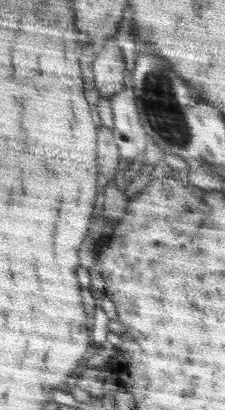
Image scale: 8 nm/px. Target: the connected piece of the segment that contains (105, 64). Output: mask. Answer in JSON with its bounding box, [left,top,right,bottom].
[95,39,127,100]

